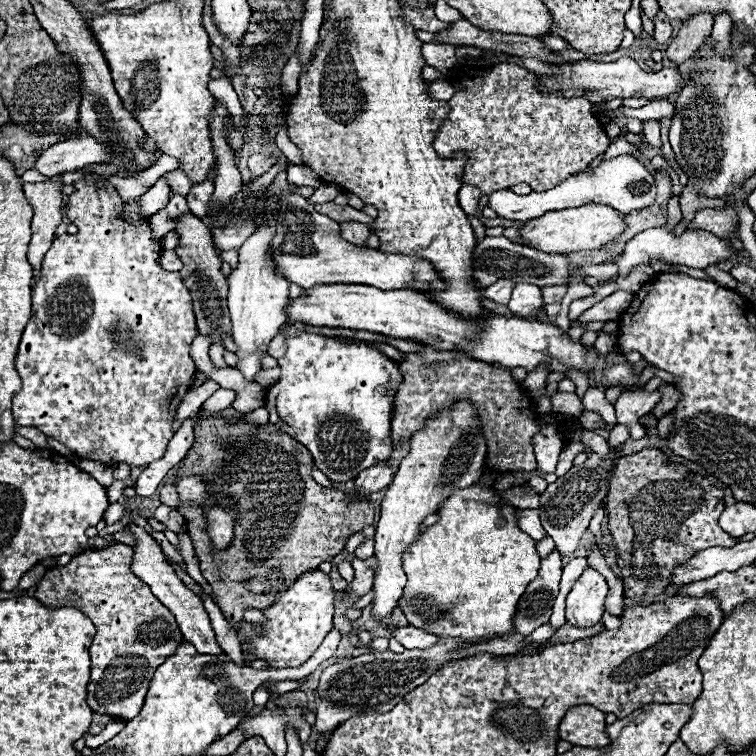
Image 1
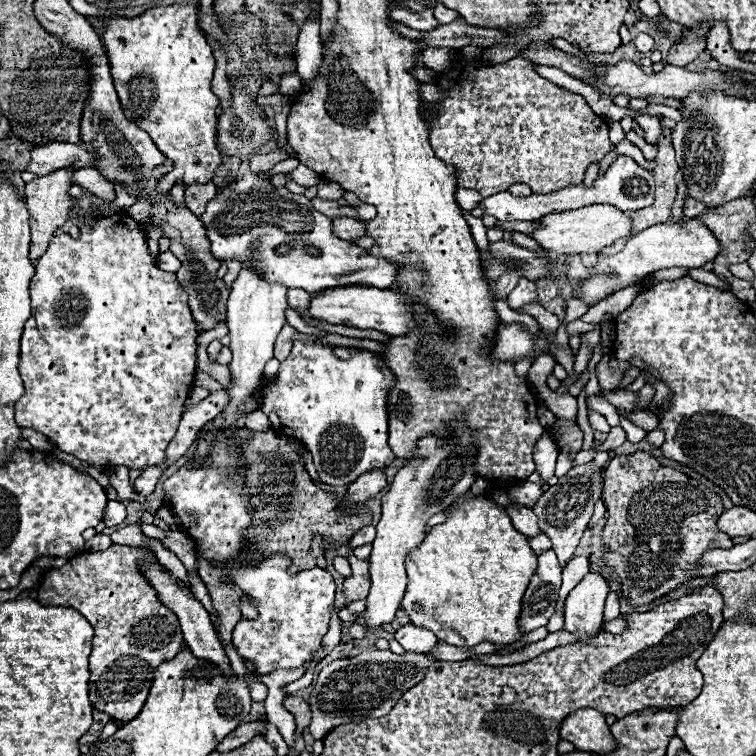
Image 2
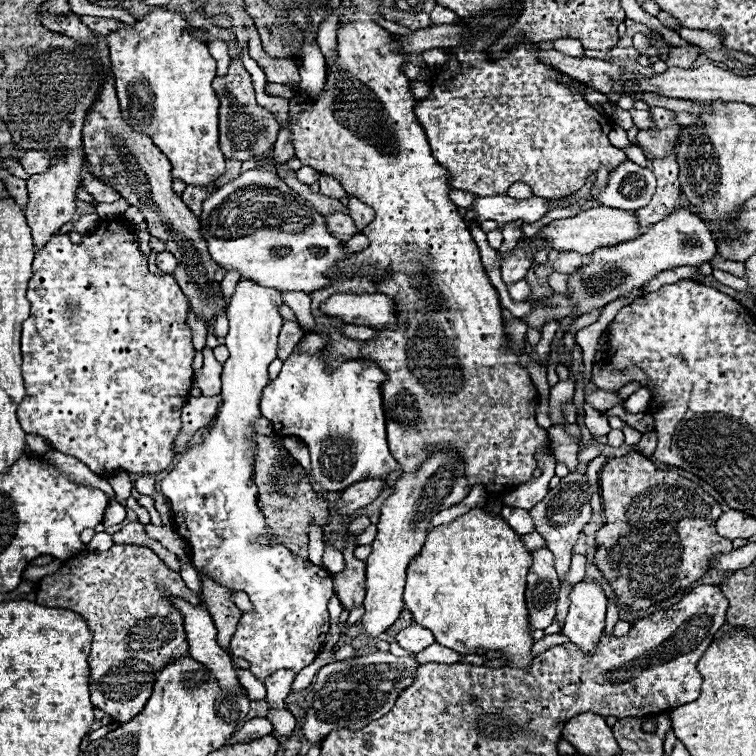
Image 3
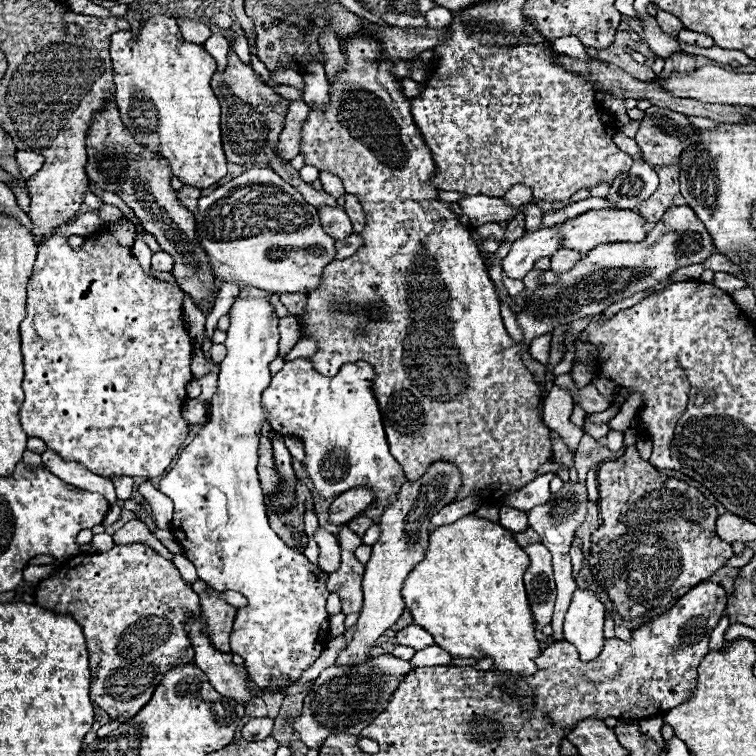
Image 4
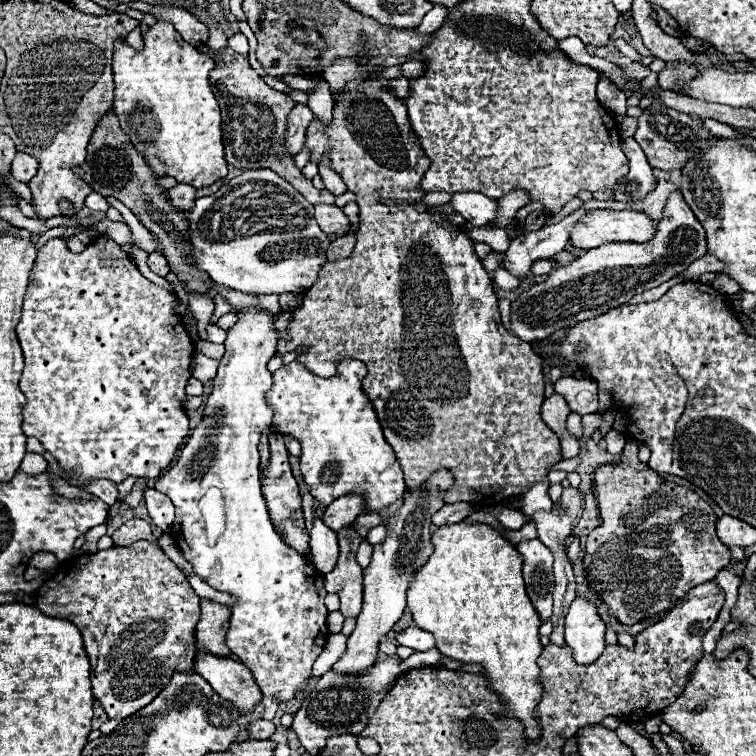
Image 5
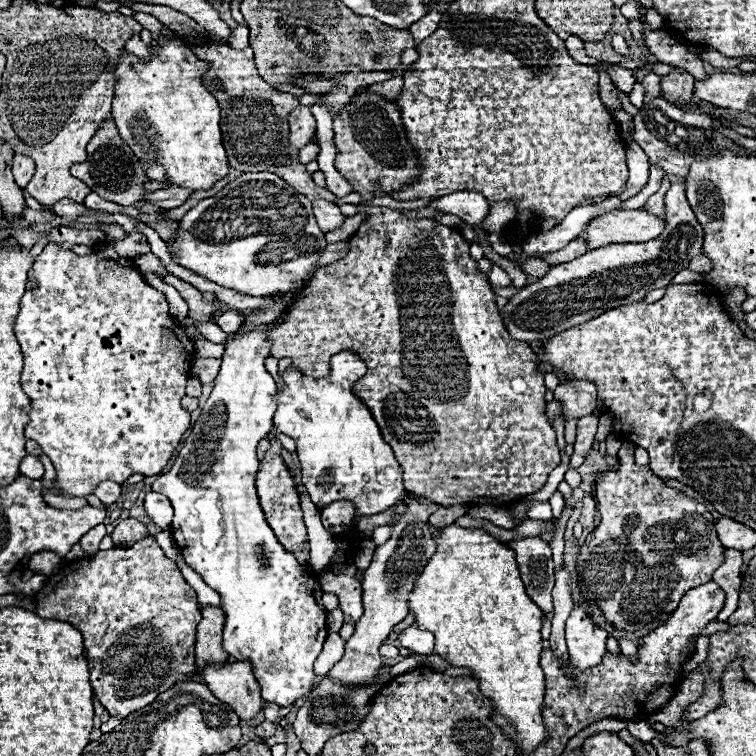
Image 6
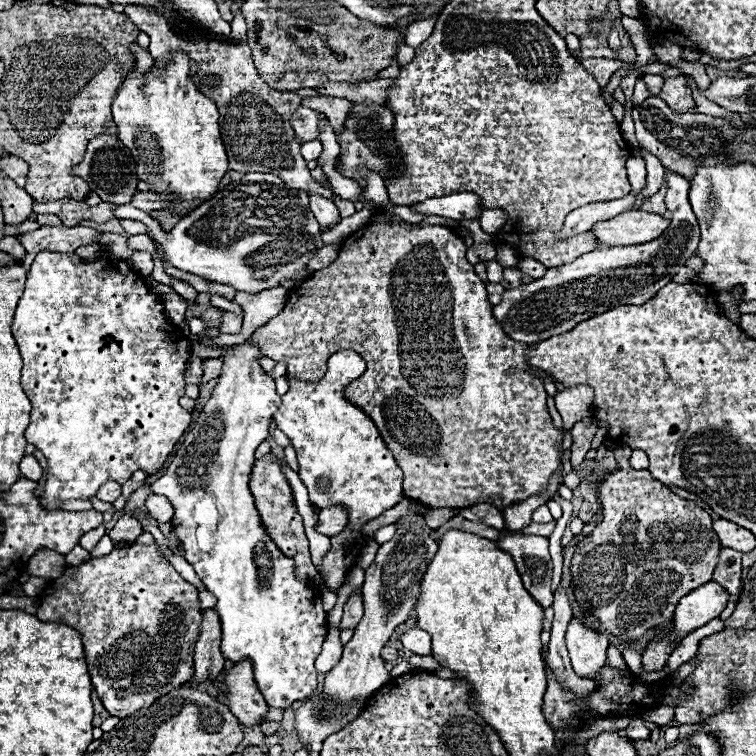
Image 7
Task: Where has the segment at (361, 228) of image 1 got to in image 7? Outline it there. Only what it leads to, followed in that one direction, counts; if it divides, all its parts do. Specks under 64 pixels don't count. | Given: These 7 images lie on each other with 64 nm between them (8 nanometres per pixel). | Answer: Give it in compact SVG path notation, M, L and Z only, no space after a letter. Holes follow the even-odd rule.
M318 194L310 196L310 208L322 228L332 228L340 222L340 212L332 200L326 200Z

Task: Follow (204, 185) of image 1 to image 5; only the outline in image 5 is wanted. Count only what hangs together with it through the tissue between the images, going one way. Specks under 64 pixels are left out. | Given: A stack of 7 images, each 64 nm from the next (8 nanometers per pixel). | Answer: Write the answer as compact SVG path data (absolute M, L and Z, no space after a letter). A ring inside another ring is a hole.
M178 184L176 188L170 188L168 190L168 198L170 202L176 206L176 208L182 208L182 210L192 210L194 208L194 200L196 200L196 190L188 184Z

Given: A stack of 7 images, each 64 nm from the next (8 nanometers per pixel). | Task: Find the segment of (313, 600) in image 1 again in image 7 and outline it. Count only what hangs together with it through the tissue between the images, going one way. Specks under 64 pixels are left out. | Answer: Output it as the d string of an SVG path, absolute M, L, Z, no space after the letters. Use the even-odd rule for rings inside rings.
M244 340L226 350L222 374L210 400L204 404L202 414L196 418L194 428L178 448L166 474L150 488L154 494L162 494L172 502L172 526L184 548L184 558L194 566L206 588L218 598L214 610L220 614L222 622L222 654L234 664L250 660L254 666L254 680L268 706L288 708L292 702L314 694L318 684L314 660L320 654L328 628L320 590L294 576L294 560L284 556L274 540L266 536L268 532L262 526L250 492L250 472L256 462L254 452L260 442L268 438L270 420L278 410L280 400L274 380L266 376L258 362L260 358L262 352L252 340Z

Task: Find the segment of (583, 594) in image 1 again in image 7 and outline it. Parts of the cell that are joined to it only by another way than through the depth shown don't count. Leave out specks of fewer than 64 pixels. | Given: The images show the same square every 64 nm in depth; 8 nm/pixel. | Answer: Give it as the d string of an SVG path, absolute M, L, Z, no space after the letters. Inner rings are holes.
M572 618L568 624L566 646L570 652L574 672L580 678L594 678L598 668L602 668L606 662L606 634L590 630L578 618Z

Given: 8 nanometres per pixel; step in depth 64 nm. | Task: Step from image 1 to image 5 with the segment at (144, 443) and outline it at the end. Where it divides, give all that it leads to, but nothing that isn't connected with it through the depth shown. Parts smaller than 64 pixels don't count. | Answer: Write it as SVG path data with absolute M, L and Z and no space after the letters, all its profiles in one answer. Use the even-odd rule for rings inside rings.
M98 236L82 252L68 250L66 242L56 242L56 238L38 250L34 268L30 272L30 282L22 306L22 318L16 328L24 352L24 374L20 378L20 390L26 394L28 400L22 410L22 430L28 438L38 438L44 444L44 448L52 452L52 456L64 470L76 472L76 478L70 478L68 484L82 488L88 478L106 478L112 482L122 482L128 476L160 478L162 470L172 462L182 440L188 436L190 428L188 428L188 416L184 414L182 408L182 400L186 398L184 388L190 380L190 360L194 354L194 344L188 332L184 330L180 316L176 314L176 306L178 306L176 296L158 284L150 284L150 280L146 280L140 274L132 258L114 240L106 236Z

